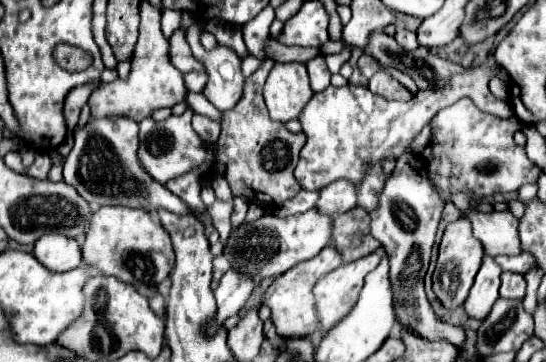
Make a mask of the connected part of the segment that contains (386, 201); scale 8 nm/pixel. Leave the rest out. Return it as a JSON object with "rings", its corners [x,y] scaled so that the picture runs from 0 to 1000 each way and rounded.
{"rings":[[[742,414],[727,436],[727,459],[716,475],[716,486],[709,486],[705,497],[705,514],[694,536],[690,575],[676,586],[679,652],[698,669],[698,680],[709,691],[709,707],[712,707],[712,729],[716,729],[712,768],[720,790],[723,862],[731,890],[789,939],[815,934],[826,950],[844,956],[852,945],[852,912],[800,884],[775,801],[775,762],[786,735],[789,685],[797,674],[797,641],[808,608],[811,569],[815,569],[815,552],[786,497],[782,442],[775,431],[764,431]]]}

